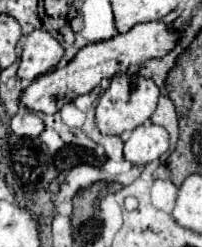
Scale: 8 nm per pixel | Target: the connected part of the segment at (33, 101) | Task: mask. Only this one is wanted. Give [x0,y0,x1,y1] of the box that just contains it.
[19,21,175,115]

